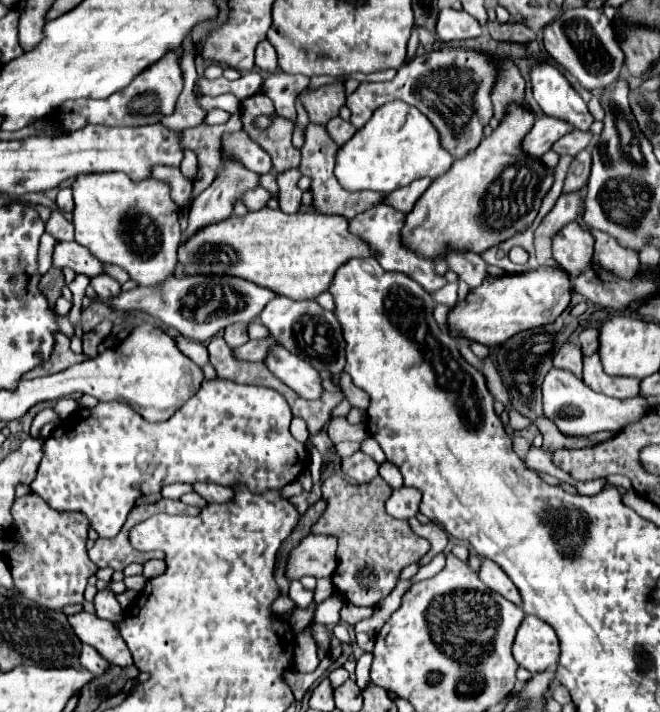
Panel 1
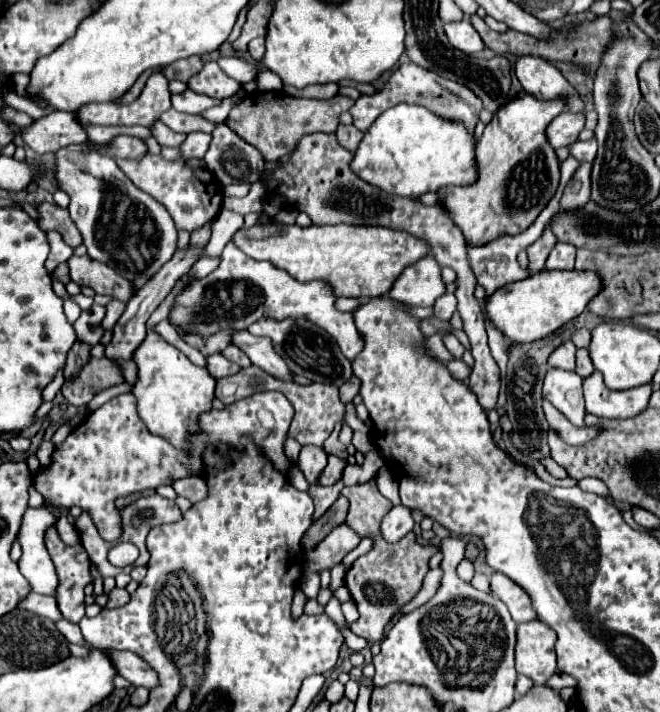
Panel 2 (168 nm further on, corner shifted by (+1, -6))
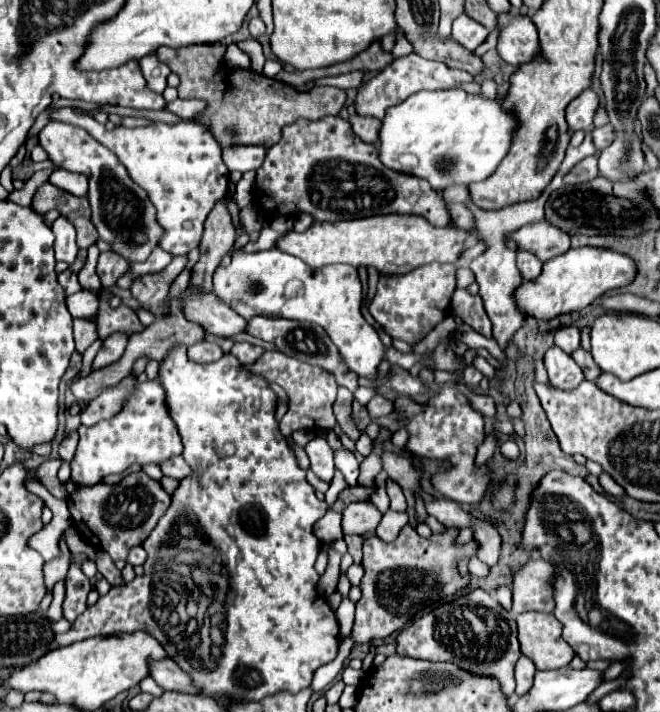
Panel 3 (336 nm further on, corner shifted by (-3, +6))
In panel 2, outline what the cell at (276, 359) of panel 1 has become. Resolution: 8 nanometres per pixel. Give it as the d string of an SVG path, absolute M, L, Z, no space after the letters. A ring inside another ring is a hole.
M239 330L231 336L231 344L235 344L237 348L241 348L253 364L257 364L259 368L263 368L265 372L269 372L275 378L281 380L293 380L291 378L291 370L287 368L287 364L277 356L273 344L269 338L263 336L253 336L247 330Z

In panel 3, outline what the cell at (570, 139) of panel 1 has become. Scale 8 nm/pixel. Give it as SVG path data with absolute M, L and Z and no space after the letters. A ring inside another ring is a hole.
M611 124L601 126L601 128L595 128L595 130L591 132L591 136L593 136L595 148L597 148L597 150L603 150L603 148L607 148L607 146L611 144L611 140L613 140L613 128L611 128Z

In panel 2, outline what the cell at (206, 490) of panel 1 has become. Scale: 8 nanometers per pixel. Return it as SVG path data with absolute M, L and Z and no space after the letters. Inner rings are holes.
M187 476L183 480L175 480L171 486L177 492L177 496L187 498L189 502L199 502L207 496L207 484L201 476Z

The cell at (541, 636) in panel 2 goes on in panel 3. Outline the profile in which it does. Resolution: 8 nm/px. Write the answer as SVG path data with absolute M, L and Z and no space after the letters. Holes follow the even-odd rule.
M523 612L517 616L521 652L533 660L537 670L567 666L575 652L561 638L561 622L553 614Z

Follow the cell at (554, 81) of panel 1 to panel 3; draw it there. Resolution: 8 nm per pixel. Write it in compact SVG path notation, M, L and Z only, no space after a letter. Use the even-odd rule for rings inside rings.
M499 14L499 56L513 64L521 66L531 60L535 60L541 54L541 44L537 36L537 28L531 22L529 16L517 16L517 14Z

